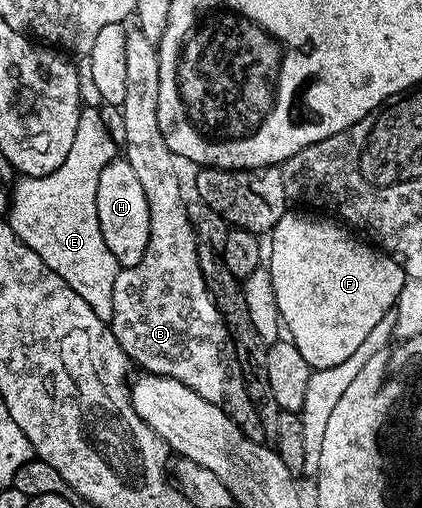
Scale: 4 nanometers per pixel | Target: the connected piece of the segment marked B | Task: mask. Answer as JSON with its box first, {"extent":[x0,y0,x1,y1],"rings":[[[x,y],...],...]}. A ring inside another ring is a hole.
{"extent":[109,27,263,441],"rings":[[[138,27],[128,28],[125,32],[125,99],[121,106],[121,115],[125,119],[125,144],[121,147],[122,156],[129,163],[129,167],[133,167],[133,171],[137,174],[137,180],[141,183],[141,188],[145,191],[145,203],[149,203],[149,247],[145,247],[145,255],[141,255],[141,263],[137,263],[128,269],[120,268],[117,279],[113,283],[113,315],[109,322],[113,335],[117,339],[117,343],[121,343],[121,347],[125,351],[125,355],[131,358],[136,366],[140,365],[140,370],[156,373],[162,377],[172,377],[181,383],[185,383],[185,387],[189,387],[193,391],[197,391],[197,395],[201,395],[201,399],[209,399],[209,403],[213,403],[217,407],[221,407],[221,411],[225,411],[225,415],[229,415],[237,423],[237,427],[241,427],[241,431],[254,441],[263,441],[263,428],[261,427],[261,419],[257,419],[257,411],[253,407],[253,403],[249,399],[249,395],[245,391],[245,383],[241,375],[241,367],[237,363],[237,355],[233,351],[233,343],[229,331],[225,327],[223,317],[219,313],[219,308],[215,306],[215,300],[209,295],[209,291],[205,287],[205,279],[201,275],[201,267],[199,266],[199,247],[200,242],[195,235],[195,229],[191,225],[191,214],[188,206],[183,206],[183,185],[179,182],[179,169],[175,166],[177,162],[176,154],[169,151],[168,145],[165,143],[163,128],[157,123],[157,91],[159,90],[159,75],[161,72],[161,53],[153,43],[149,43],[145,39],[145,34]]]}

